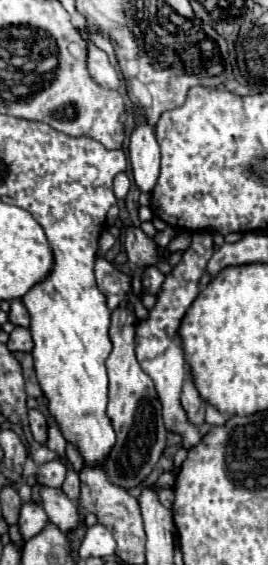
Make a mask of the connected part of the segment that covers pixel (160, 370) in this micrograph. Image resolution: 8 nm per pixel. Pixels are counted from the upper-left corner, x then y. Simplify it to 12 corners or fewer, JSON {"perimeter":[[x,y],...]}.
{"perimeter":[[193,233],[135,331],[169,431],[191,449],[201,433],[179,405],[185,357],[177,333],[199,293],[213,237]]}

